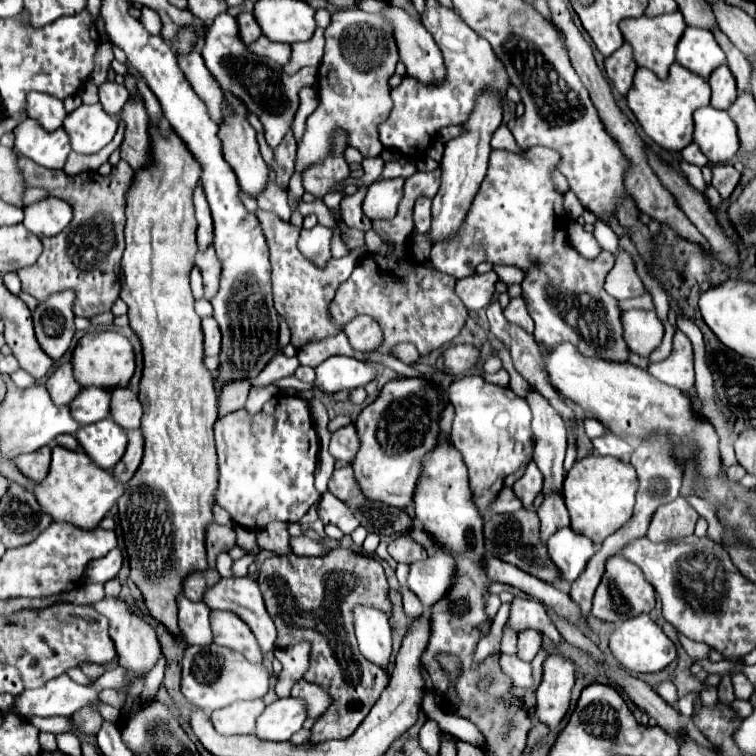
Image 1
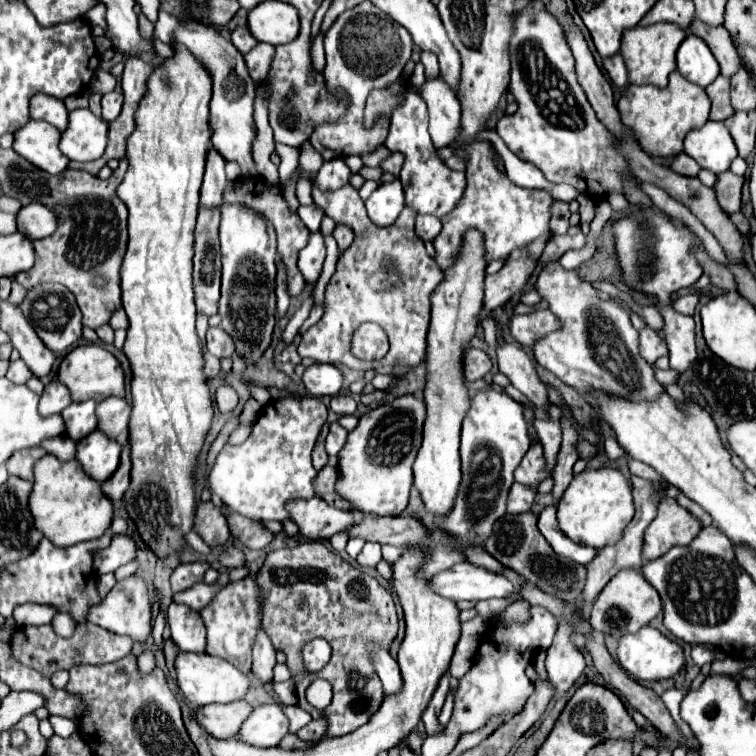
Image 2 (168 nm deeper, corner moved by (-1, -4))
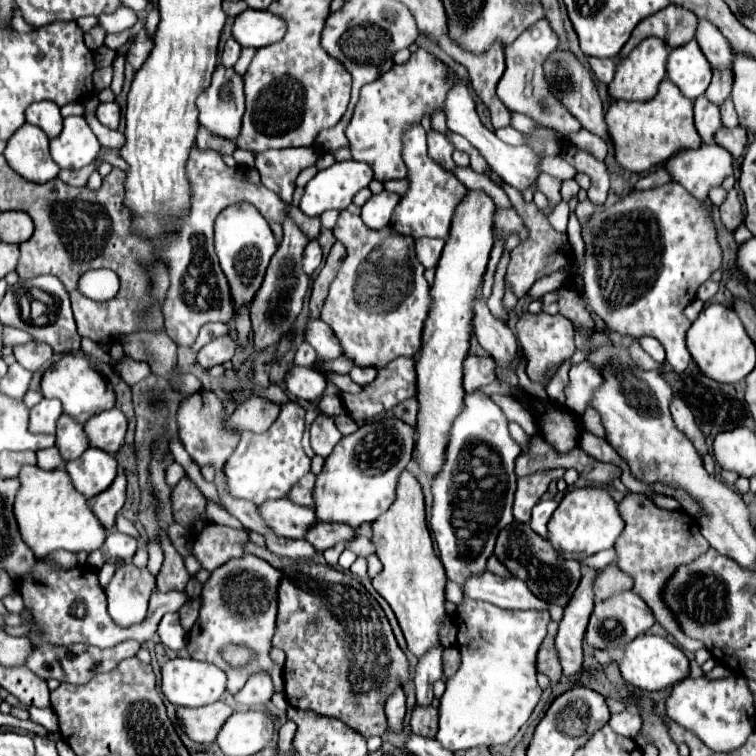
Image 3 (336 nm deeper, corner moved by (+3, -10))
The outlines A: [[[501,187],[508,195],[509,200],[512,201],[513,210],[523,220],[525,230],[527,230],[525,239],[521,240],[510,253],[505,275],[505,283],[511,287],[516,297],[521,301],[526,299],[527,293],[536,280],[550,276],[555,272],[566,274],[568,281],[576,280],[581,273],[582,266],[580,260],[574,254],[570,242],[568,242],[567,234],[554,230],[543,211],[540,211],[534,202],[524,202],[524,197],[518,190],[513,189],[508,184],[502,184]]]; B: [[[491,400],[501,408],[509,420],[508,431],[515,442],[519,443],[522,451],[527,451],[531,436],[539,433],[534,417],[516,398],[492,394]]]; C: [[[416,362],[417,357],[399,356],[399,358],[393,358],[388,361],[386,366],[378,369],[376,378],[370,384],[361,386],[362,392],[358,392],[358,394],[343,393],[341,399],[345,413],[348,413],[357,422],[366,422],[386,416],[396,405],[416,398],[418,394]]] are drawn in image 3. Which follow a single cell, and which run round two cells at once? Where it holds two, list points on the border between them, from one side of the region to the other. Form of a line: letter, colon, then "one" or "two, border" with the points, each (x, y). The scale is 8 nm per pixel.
A: one
B: two, border (509, 422), (516, 422), (530, 437)
C: one

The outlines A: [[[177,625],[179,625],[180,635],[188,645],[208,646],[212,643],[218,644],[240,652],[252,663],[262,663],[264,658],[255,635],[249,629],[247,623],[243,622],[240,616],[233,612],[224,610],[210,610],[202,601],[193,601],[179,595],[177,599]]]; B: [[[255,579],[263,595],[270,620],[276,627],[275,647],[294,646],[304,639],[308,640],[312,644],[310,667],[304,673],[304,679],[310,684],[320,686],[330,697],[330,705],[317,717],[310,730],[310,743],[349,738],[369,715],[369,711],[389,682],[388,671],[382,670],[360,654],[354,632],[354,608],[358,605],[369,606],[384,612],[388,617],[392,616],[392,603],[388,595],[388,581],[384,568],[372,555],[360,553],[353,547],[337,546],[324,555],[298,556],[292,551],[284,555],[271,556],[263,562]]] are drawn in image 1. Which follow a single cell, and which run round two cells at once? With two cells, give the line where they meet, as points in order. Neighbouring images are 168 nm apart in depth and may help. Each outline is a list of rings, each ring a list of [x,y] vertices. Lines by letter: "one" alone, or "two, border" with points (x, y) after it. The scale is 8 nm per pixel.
A: two, border (211, 610), (209, 612), (209, 624), (214, 642)
B: one

